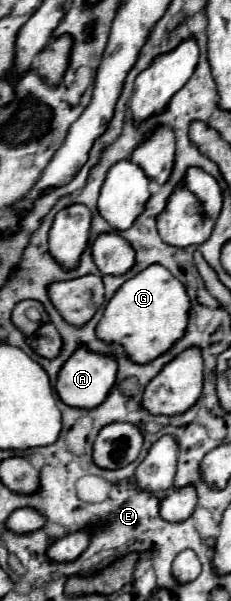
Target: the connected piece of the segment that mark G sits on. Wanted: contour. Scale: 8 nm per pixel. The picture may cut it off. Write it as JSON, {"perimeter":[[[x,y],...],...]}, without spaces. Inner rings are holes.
{"perimeter":[[[153,264],[135,278],[127,280],[107,302],[103,318],[97,324],[97,338],[107,344],[119,344],[137,364],[149,364],[169,352],[189,324],[189,296],[185,286],[161,264]]]}

